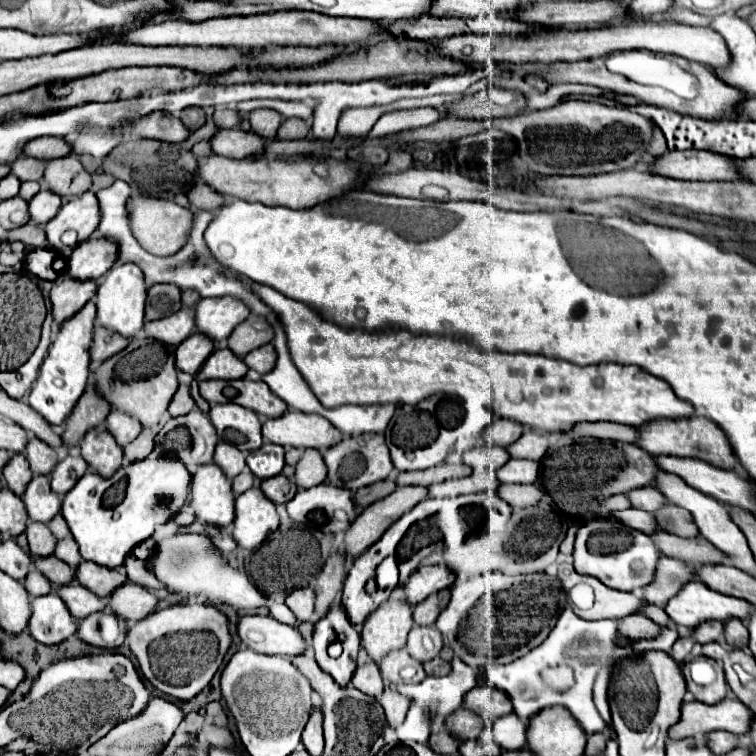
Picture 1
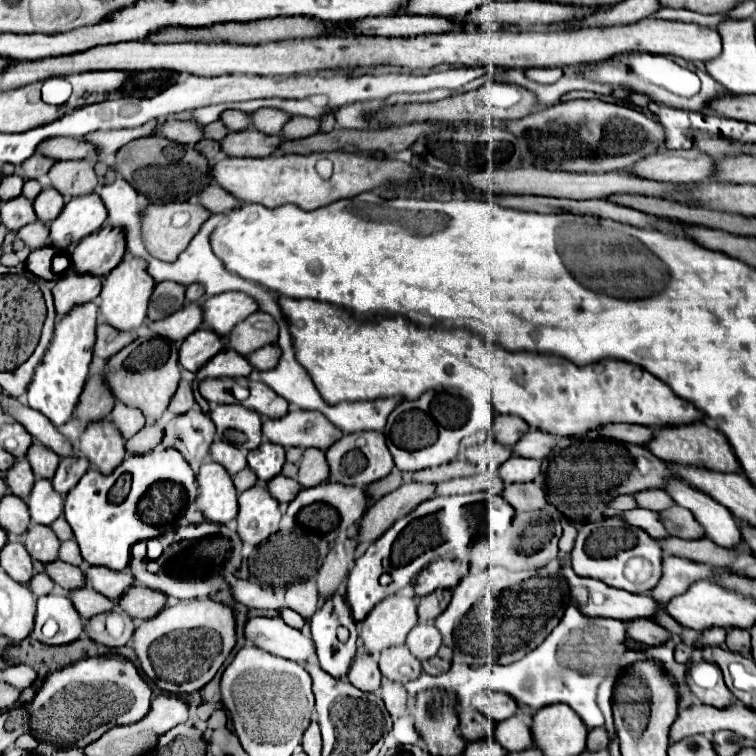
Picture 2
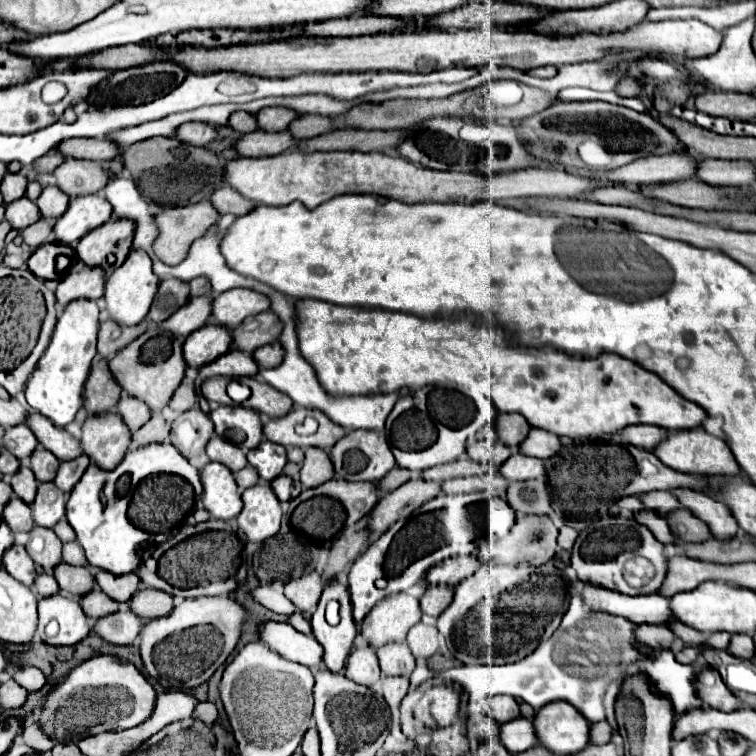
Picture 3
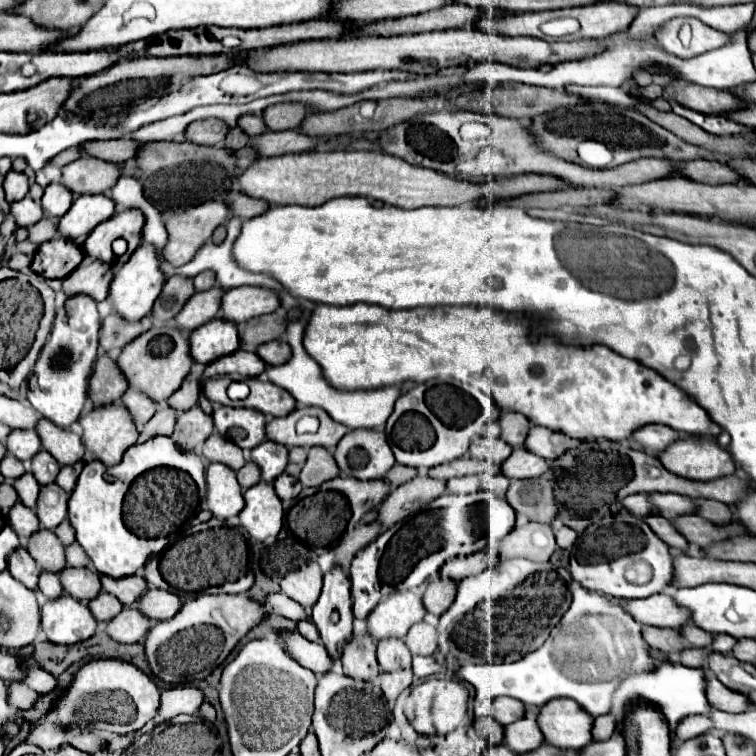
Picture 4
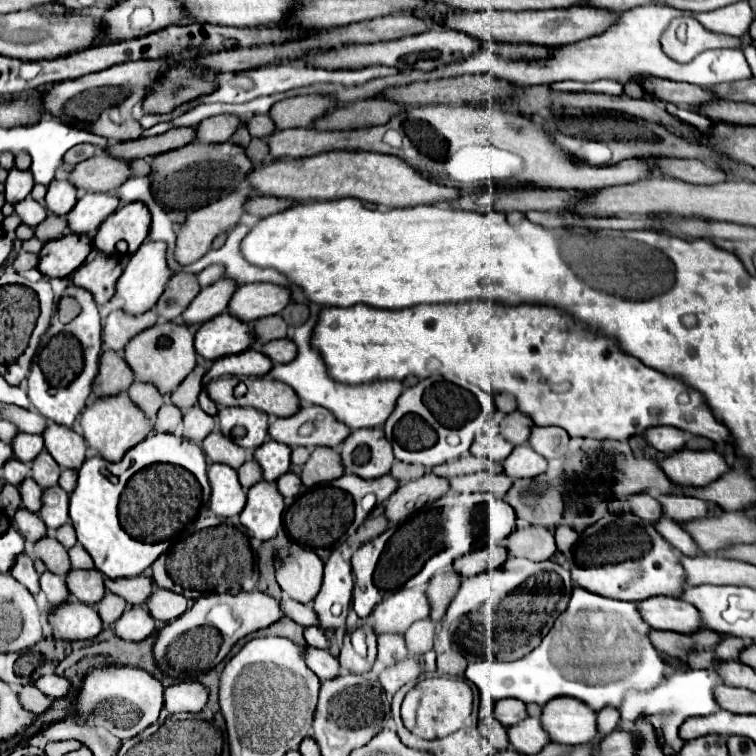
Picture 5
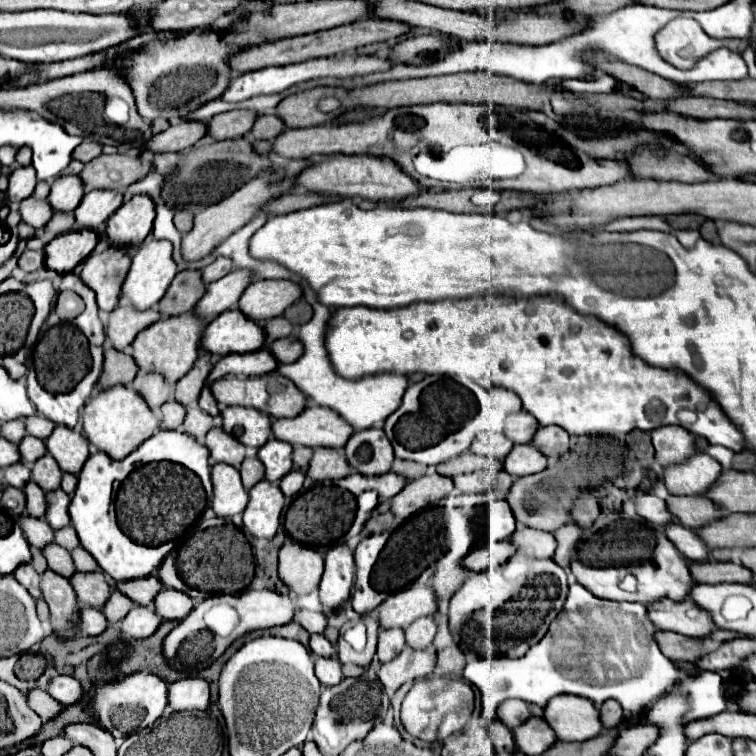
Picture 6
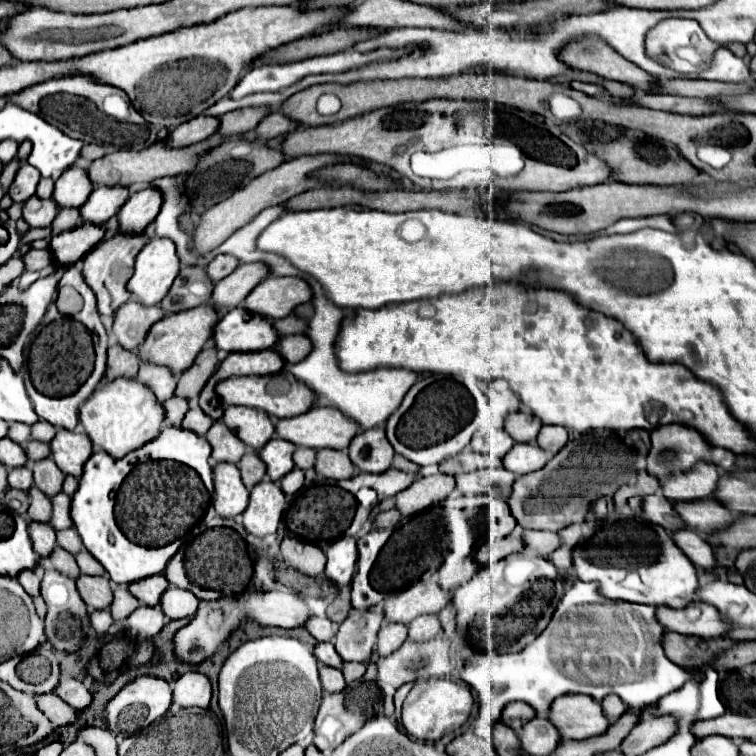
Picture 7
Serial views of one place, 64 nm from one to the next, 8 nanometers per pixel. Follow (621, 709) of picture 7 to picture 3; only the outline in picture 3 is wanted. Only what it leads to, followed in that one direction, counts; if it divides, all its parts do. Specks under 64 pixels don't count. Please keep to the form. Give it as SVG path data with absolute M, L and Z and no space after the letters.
M604 720L604 722L598 722L590 728L590 744L608 744L610 742L610 736L612 736L612 728L610 724Z

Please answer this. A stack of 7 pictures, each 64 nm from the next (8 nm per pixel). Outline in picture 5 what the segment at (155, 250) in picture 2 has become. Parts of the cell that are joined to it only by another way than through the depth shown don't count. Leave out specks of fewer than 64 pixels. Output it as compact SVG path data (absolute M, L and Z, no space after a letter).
M246 186L244 190L240 190L240 192L236 192L236 194L230 194L230 196L222 198L222 200L216 200L216 202L204 206L204 208L198 208L198 210L190 212L190 214L186 216L184 224L178 226L176 248L174 248L174 258L176 258L176 262L178 262L180 266L186 266L186 264L196 262L200 256L204 256L204 254L210 250L210 244L212 244L212 240L214 240L214 236L216 236L218 232L224 232L224 230L228 230L228 228L232 228L232 226L236 226L236 224L240 222L240 216L244 214L242 204L244 204L244 200L246 200L248 196L252 196L252 194L254 194L254 192Z

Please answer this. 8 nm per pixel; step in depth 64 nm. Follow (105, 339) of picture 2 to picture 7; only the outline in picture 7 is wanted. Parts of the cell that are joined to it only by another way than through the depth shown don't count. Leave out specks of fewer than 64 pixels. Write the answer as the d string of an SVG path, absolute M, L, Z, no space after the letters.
M128 300L126 304L122 304L122 308L118 308L118 312L114 312L112 334L116 342L122 344L122 348L136 352L150 326L162 318L164 312L160 306L146 308L136 300Z

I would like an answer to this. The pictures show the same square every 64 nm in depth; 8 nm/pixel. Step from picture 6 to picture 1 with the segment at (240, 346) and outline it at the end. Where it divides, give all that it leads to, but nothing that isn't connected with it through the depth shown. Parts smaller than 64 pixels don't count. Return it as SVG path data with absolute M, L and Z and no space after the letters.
M198 332L188 336L178 348L176 348L176 368L186 374L196 374L204 360L212 354L214 346L206 336L200 336Z

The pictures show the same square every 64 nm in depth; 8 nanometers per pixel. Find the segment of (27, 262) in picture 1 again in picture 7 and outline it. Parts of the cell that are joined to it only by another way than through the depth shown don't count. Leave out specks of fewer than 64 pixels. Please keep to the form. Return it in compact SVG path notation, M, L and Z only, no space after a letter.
M82 224L74 230L52 236L50 252L54 256L54 264L56 266L76 264L102 240L102 236L104 236L104 228L94 224Z

